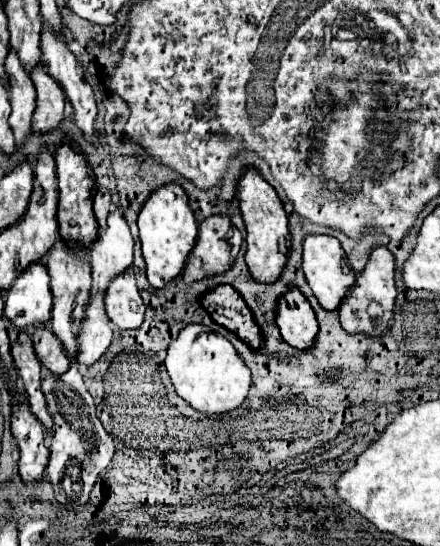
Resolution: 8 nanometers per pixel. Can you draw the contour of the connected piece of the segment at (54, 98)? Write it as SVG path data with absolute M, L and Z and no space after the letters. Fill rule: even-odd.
M36 64L30 70L30 78L36 88L36 112L32 116L32 130L46 132L52 130L64 116L64 92L60 92L60 84L48 76L48 68Z

